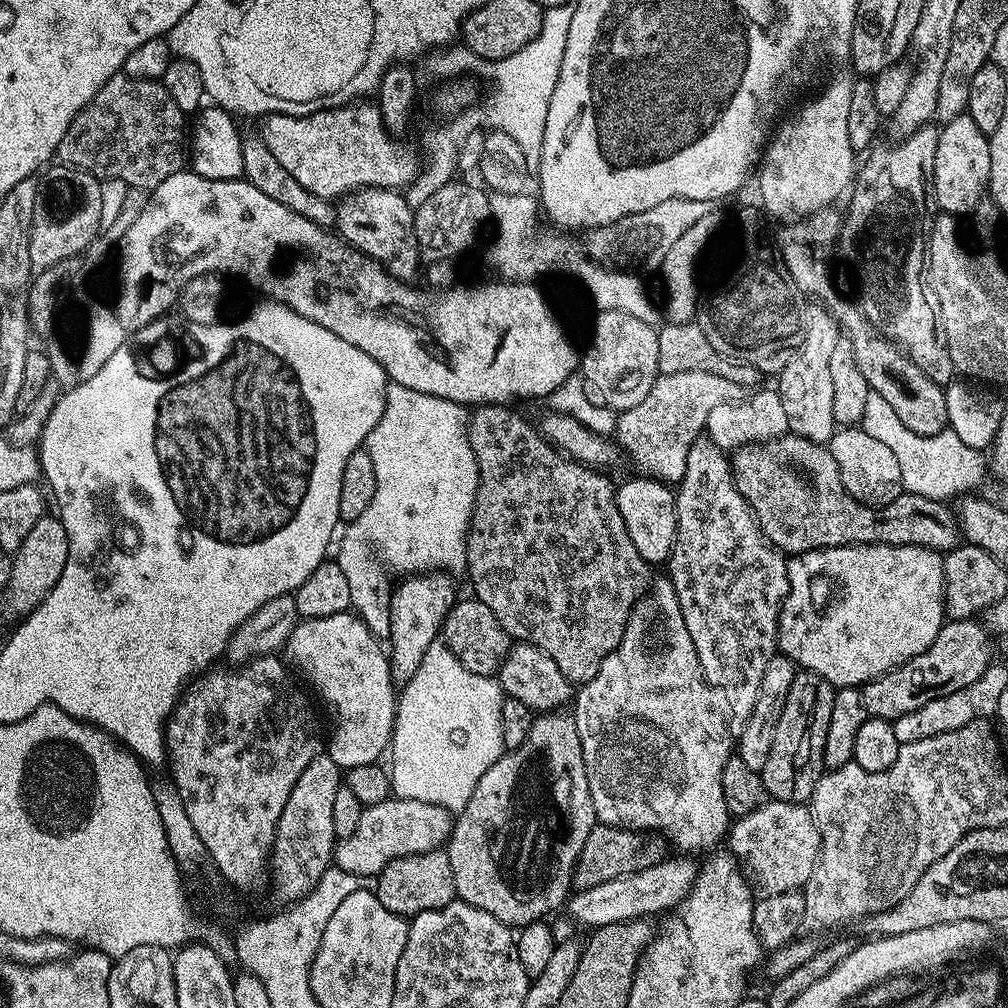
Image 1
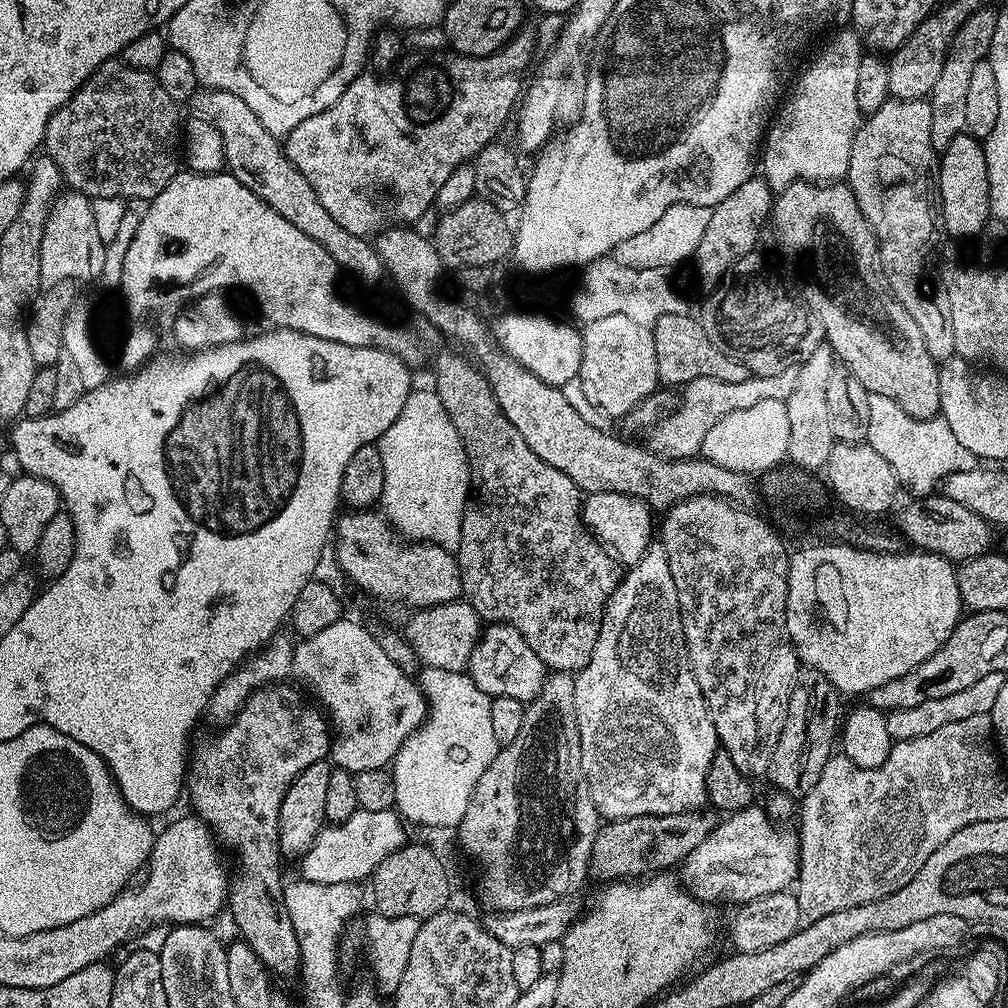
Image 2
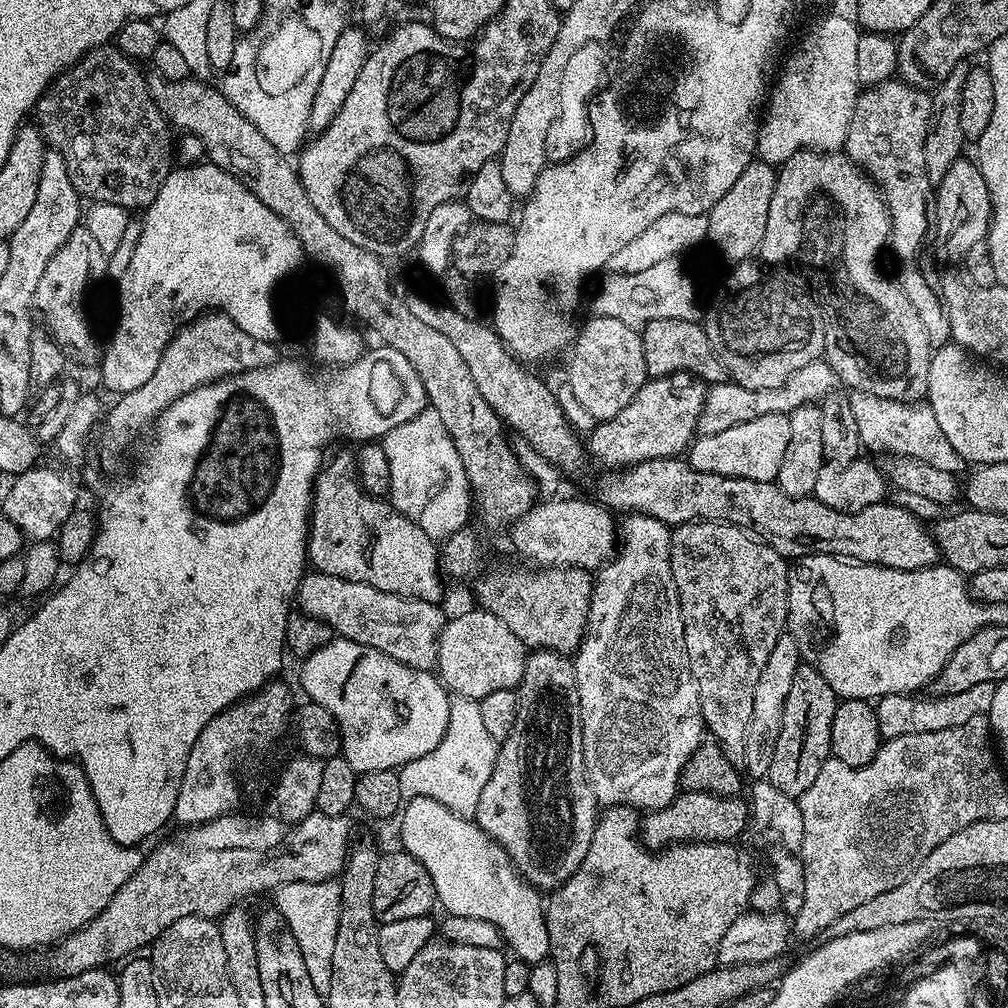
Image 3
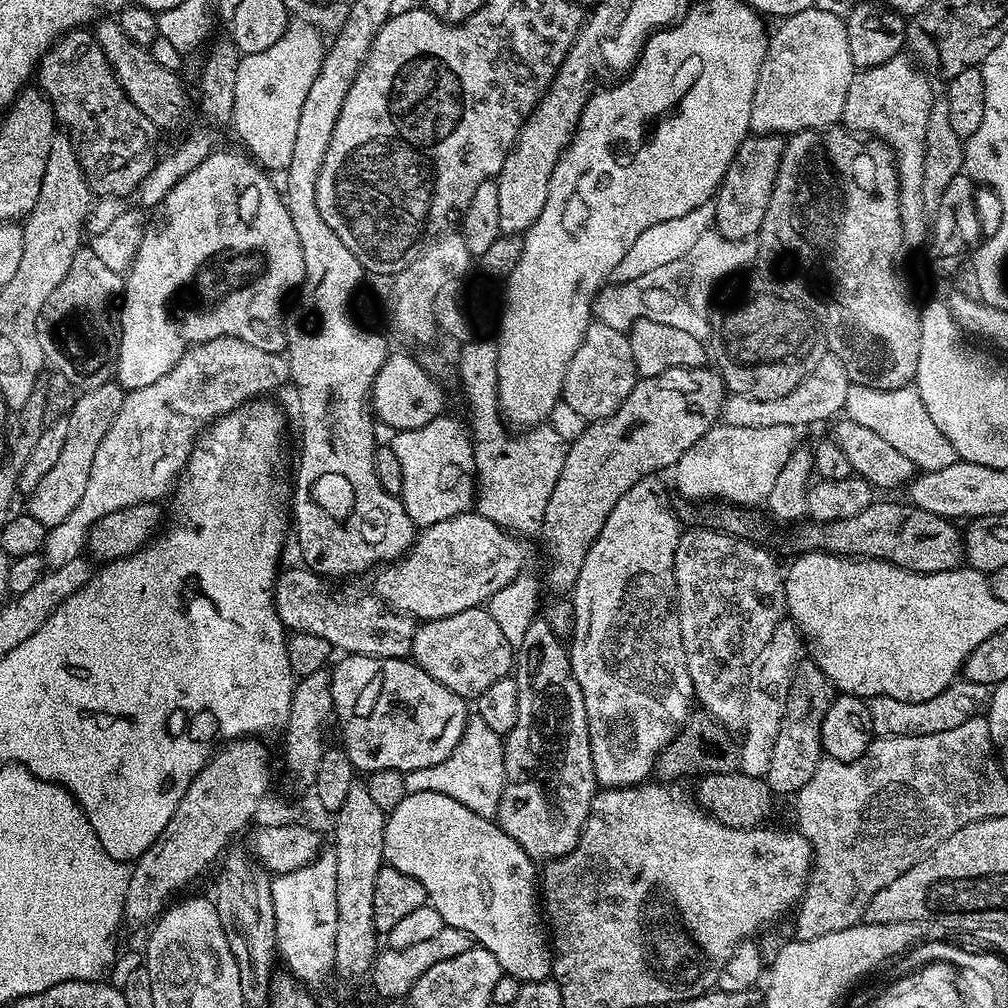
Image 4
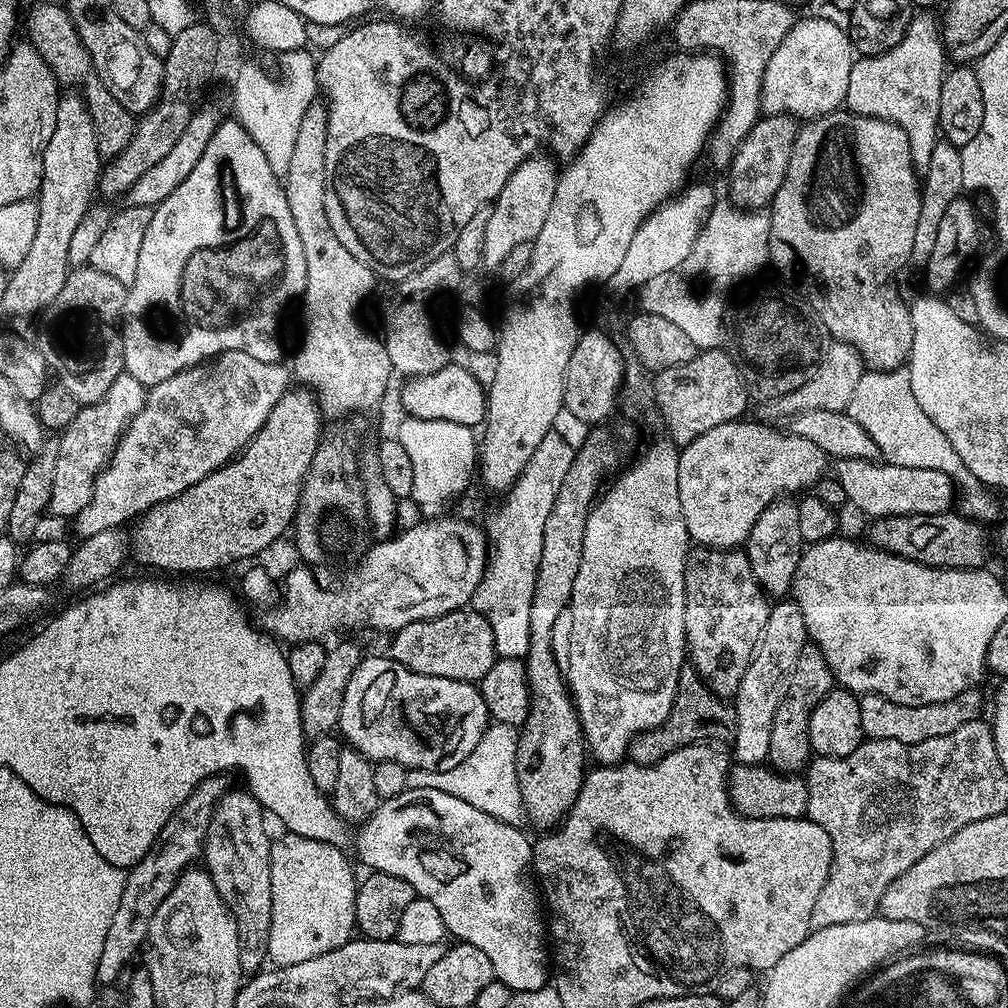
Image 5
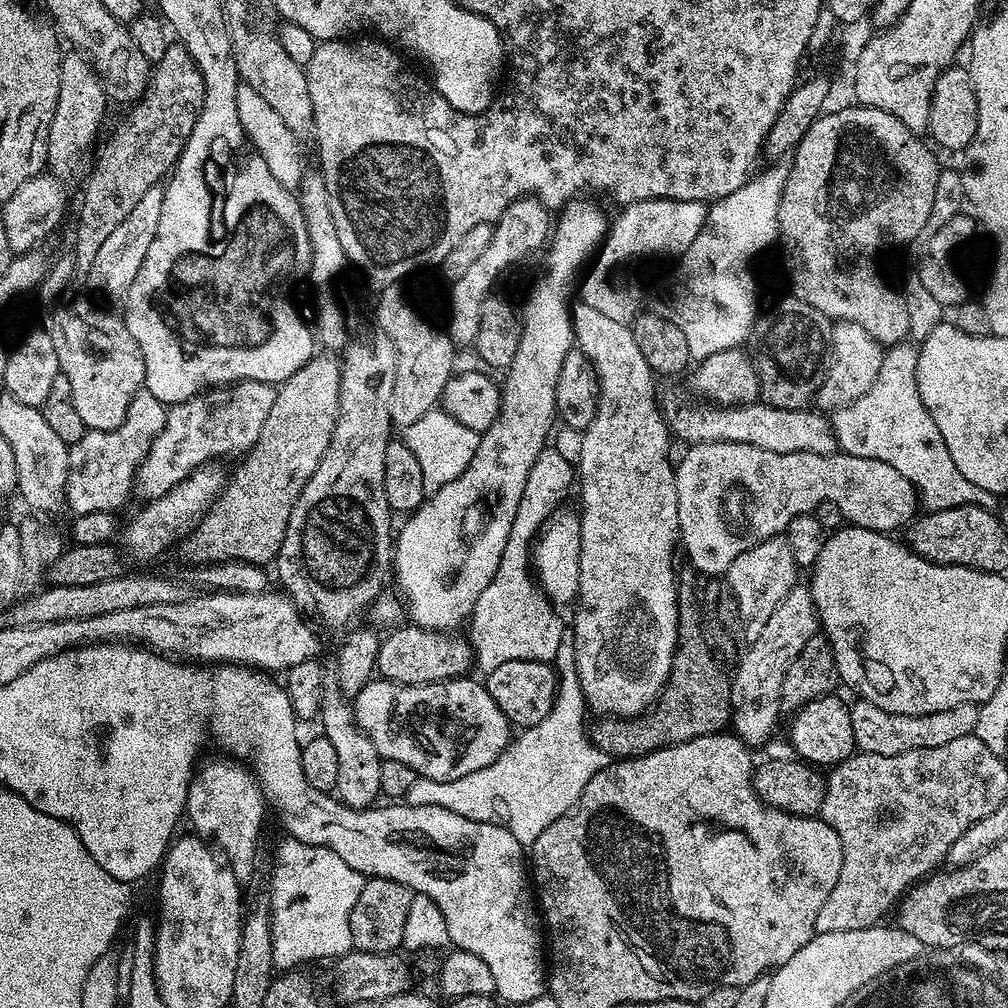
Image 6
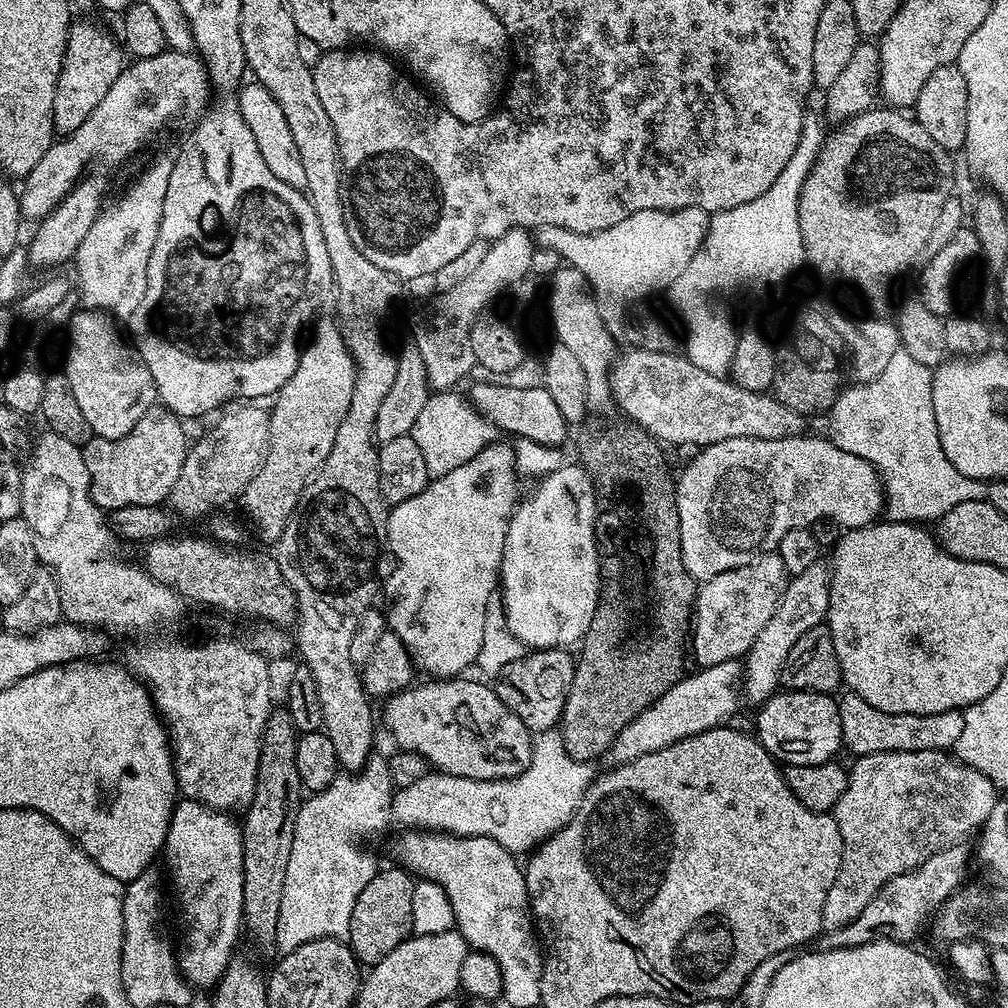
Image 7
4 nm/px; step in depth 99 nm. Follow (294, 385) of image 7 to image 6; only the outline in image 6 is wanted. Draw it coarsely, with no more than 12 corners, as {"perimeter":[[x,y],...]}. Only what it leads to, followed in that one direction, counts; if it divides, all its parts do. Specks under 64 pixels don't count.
{"perimeter":[[341,361],[276,388],[178,549],[268,566],[338,414]]}

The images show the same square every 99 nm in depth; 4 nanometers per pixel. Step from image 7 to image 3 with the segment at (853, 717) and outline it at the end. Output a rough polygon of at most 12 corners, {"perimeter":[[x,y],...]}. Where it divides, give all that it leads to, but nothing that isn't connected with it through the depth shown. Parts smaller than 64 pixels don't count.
{"perimeter":[[995,683],[958,694],[882,696],[884,740],[988,715]]}

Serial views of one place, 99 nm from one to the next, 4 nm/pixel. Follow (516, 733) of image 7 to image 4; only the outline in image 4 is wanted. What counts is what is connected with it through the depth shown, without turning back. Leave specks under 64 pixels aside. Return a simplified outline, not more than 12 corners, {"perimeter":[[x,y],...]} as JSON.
{"perimeter":[[411,659],[331,669],[357,773],[454,754],[470,704]]}

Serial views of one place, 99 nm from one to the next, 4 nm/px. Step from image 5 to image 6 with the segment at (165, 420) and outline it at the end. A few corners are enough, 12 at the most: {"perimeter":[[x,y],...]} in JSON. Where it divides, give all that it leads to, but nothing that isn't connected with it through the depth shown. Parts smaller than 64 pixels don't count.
{"perimeter":[[217,386],[168,408],[135,495],[247,452],[276,388]]}

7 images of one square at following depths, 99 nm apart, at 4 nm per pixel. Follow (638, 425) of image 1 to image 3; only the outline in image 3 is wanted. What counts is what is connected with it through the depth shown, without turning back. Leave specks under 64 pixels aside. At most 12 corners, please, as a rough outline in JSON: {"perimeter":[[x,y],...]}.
{"perimeter":[[823,358],[774,390],[708,388],[696,431],[722,434],[763,415],[787,416],[837,384]]}

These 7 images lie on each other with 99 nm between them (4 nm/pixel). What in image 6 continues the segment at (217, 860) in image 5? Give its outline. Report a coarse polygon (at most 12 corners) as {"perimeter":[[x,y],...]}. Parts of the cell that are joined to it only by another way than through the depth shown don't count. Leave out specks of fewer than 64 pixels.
{"perimeter":[[239,759],[201,763],[186,820],[236,879],[256,872],[266,801]]}

